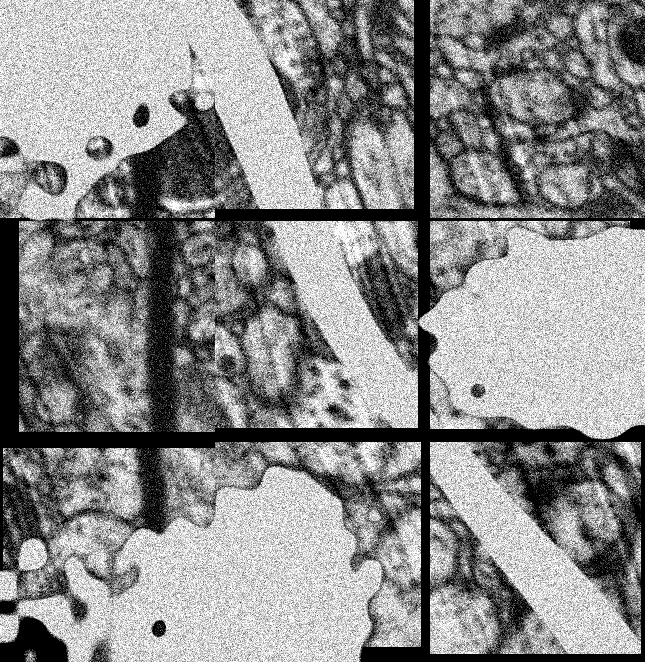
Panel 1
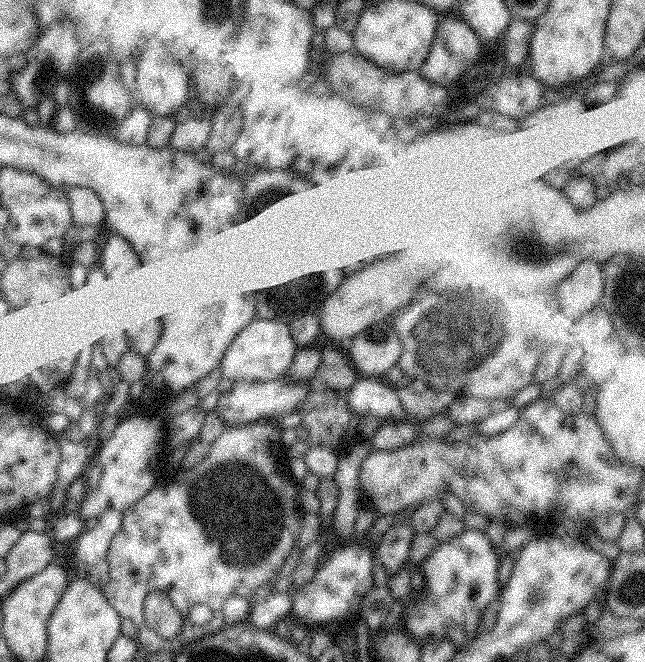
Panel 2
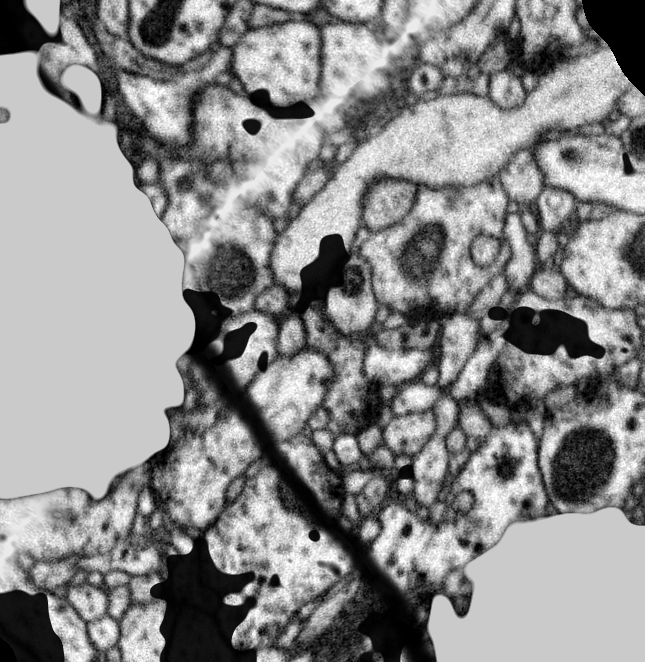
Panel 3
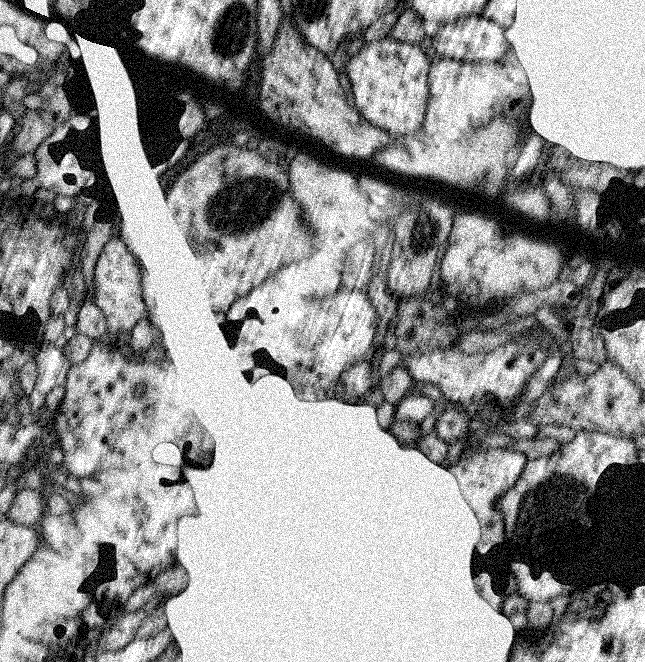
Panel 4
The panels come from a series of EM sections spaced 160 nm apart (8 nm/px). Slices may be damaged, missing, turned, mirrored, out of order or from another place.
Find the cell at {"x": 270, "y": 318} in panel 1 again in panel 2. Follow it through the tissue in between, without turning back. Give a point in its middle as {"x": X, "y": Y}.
{"x": 516, "y": 230}

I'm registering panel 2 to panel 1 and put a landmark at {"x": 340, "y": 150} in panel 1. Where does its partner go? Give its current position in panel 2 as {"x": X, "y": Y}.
{"x": 197, "y": 415}

